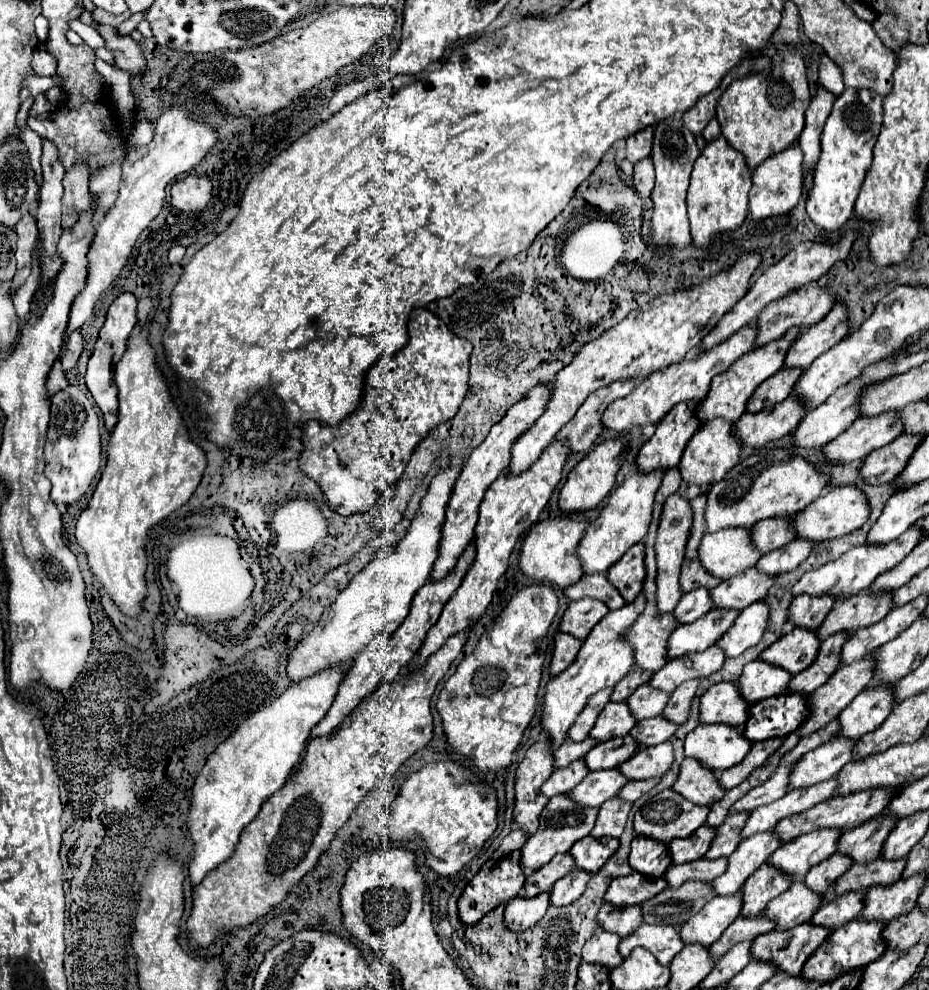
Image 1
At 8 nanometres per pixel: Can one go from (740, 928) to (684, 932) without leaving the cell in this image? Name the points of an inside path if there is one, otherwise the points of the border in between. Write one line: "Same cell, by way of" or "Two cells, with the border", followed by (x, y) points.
Two cells, with the border (708, 948), (740, 916)

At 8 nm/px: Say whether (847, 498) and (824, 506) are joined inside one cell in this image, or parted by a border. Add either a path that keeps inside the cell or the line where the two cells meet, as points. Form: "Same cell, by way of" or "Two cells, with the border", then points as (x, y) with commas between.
Same cell, by way of (835, 504)

